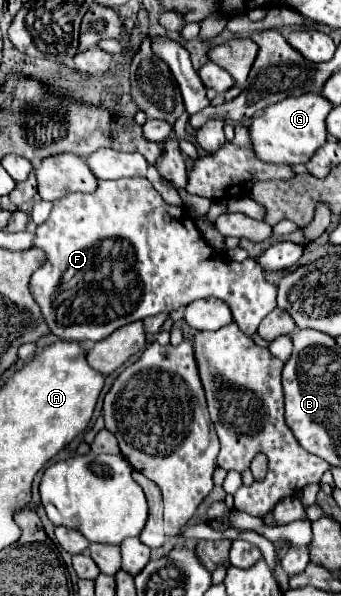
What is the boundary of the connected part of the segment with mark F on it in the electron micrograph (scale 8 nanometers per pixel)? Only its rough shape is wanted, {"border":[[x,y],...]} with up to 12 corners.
{"border":[[146,177],[68,193],[36,227],[52,335],[218,297],[254,335],[276,289],[214,253]]}

